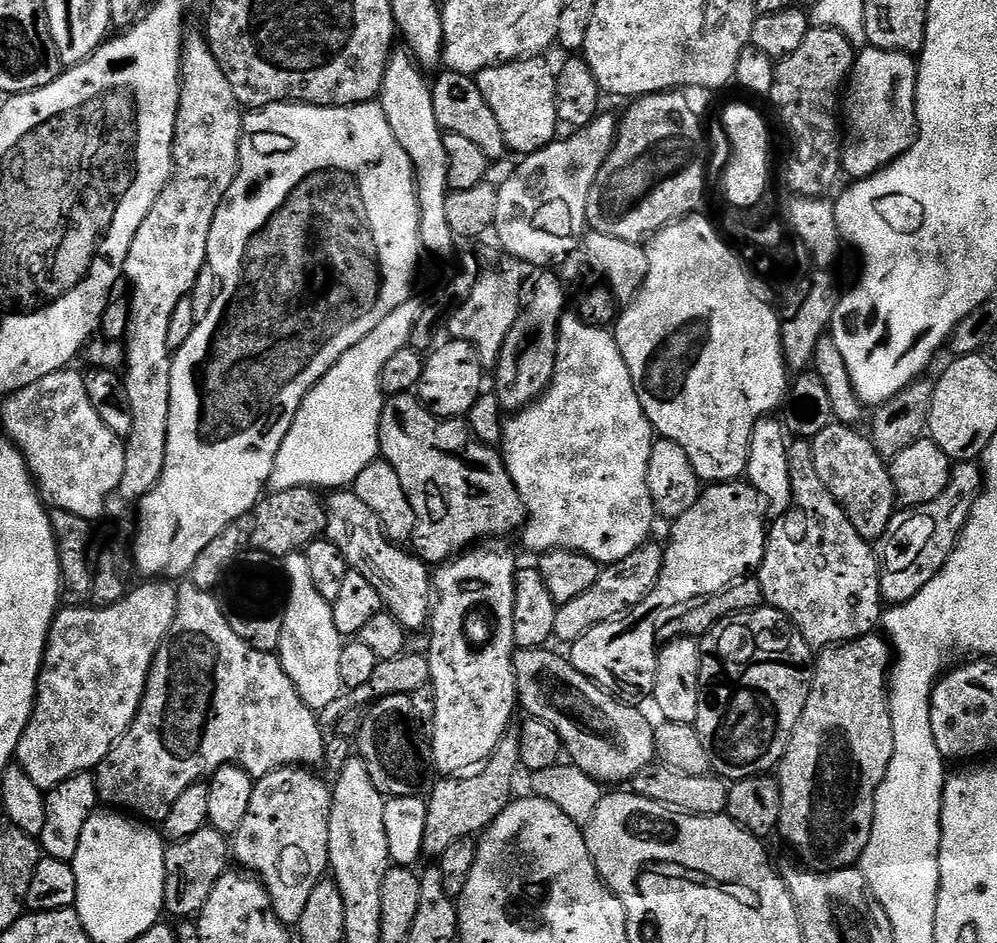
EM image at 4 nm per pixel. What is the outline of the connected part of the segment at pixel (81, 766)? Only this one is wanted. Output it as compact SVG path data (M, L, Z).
M144 582L116 604L72 607L76 608L61 607L52 622L44 666L36 684L36 705L18 749L19 767L30 774L36 786L45 790L79 772L99 768L106 754L128 733L140 709L152 663L172 629L178 610L178 588L172 582Z

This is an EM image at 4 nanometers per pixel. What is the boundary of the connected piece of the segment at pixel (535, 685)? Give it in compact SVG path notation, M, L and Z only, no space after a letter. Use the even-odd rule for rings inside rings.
M547 647L543 648L521 648L517 651L516 655L512 658L512 665L514 666L514 674L516 675L516 694L518 697L518 704L521 709L524 708L528 711L527 715L534 720L541 720L546 722L550 726L554 726L554 730L558 730L558 738L562 738L564 743L564 750L567 759L571 761L577 768L581 768L587 776L600 781L604 786L620 786L623 782L631 782L634 778L634 774L638 774L638 770L646 770L648 764L653 763L657 759L656 755L656 729L653 721L648 721L642 713L636 708L631 708L628 704L623 704L620 700L615 700L613 693L609 689L604 688L602 685L596 683L595 680L591 680L586 674L582 674L579 670L572 665L571 659L567 655L559 656L556 652L548 652Z

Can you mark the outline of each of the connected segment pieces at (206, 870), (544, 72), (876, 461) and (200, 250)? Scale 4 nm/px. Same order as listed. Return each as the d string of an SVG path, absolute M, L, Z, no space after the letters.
M206 826L198 830L198 834L190 834L190 838L177 840L167 849L166 868L164 903L167 915L178 916L177 918L199 917L206 906L206 898L210 898L210 890L214 890L214 886L218 886L218 878L229 871L229 837L217 828Z
M544 58L512 60L508 64L483 68L474 79L478 90L482 90L482 98L486 98L490 110L494 110L498 126L502 126L504 147L509 153L520 152L521 157L530 156L557 139L556 77Z
M833 422L822 430L822 434L812 437L814 470L818 470L818 478L822 478L826 490L830 490L842 506L854 530L858 530L864 540L876 542L892 527L892 517L896 515L898 505L889 465L880 457L871 439L856 431L860 430Z
M189 35L184 41L184 50L180 57L180 105L176 115L176 137L172 143L172 177L168 179L163 194L142 222L138 234L134 234L134 242L130 242L130 254L126 254L124 263L123 279L132 283L137 298L144 303L131 305L126 333L126 383L130 406L134 410L134 430L126 440L126 470L122 472L122 482L118 489L118 496L124 500L143 500L144 495L151 488L155 488L163 476L172 381L172 356L170 348L168 352L168 335L172 332L176 307L183 302L184 296L191 294L200 271L205 271L214 214L218 214L238 174L240 135L244 129L244 118L242 105L238 98L234 98L234 90L230 90L230 82L226 82L226 74L222 74L222 66L218 66L218 58L214 58L207 39L203 35Z

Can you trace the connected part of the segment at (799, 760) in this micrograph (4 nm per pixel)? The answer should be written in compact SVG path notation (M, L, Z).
M880 634L859 636L849 644L823 649L815 657L812 689L806 706L799 709L796 729L791 729L778 765L782 794L778 836L801 856L799 859L807 867L817 872L835 872L838 868L859 865L860 856L870 842L876 795L894 754L894 726L888 705L888 678L893 660L894 653Z

